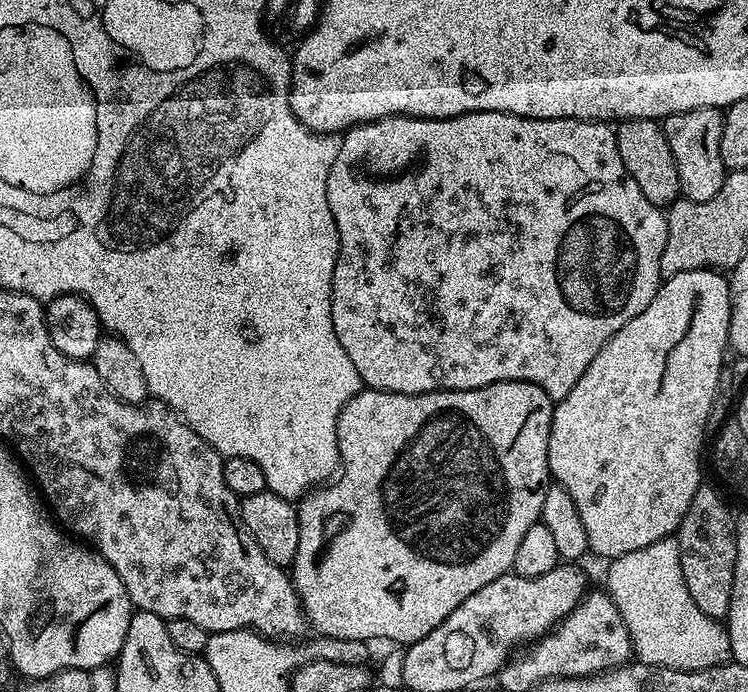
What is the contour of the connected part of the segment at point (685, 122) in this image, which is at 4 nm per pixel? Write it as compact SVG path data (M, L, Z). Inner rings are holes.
M695 108L663 117L662 127L666 142L670 142L670 154L678 166L680 196L690 202L706 202L722 190L726 169L722 162L722 122L724 114L718 108Z

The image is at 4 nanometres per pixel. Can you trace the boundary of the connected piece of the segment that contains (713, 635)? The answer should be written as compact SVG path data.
M679 539L659 540L650 546L642 546L642 550L622 554L618 559L611 561L607 568L606 591L611 596L614 606L618 606L622 622L626 622L626 630L632 639L634 656L639 663L693 672L713 668L732 660L732 647L727 627L721 621L712 620L706 614L702 614L702 610L694 606L690 590L686 590L686 578L682 578Z

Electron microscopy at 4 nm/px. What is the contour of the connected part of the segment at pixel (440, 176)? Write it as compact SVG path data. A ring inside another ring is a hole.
M471 112L471 113L470 113L470 114L458 114L458 115L457 115L457 116L451 116L451 117L450 117L450 118L418 118L418 117L417 117L417 116L383 116L383 117L382 117L382 119L381 119L381 120L371 120L371 121L370 121L370 122L366 122L366 123L365 123L365 124L356 124L356 125L354 125L354 126L353 126L353 128L349 128L349 129L348 129L348 131L347 131L347 132L345 132L345 133L343 133L343 135L341 135L341 136L340 136L340 149L339 149L339 150L338 150L338 158L334 158L334 166L330 166L330 178L326 178L326 202L330 202L330 214L334 214L334 226L338 226L338 242L339 242L339 243L340 243L340 249L339 249L339 250L338 250L338 262L337 262L337 263L336 263L336 265L335 265L335 266L334 266L334 282L333 282L333 283L332 283L332 301L331 301L331 302L330 302L330 314L331 314L331 315L332 315L332 321L333 321L333 322L334 322L334 334L338 334L338 342L342 342L342 350L346 350L346 354L347 354L347 355L348 355L348 357L349 357L349 358L350 358L350 362L354 362L354 370L358 370L358 374L359 374L359 375L360 375L360 382L361 382L361 385L364 385L364 386L367 386L367 387L370 387L370 388L373 388L373 389L374 389L374 390L382 390L382 391L383 391L383 392L393 392L393 393L394 393L394 394L426 394L426 393L427 393L427 392L443 392L443 391L444 391L444 390L474 390L474 389L475 389L475 388L481 388L481 387L482 387L482 386L490 386L490 385L491 385L491 384L493 384L493 383L494 383L494 382L510 382L510 381L511 381L511 380L517 380L517 381L518 381L518 382L530 382L530 383L531 383L531 384L533 384L533 385L534 385L534 386L538 386L538 387L539 387L539 388L541 388L541 389L542 389L542 390L546 390L546 394L547 394L547 395L548 395L548 397L549 397L549 398L550 398L550 399L552 399L552 401L554 401L554 402L555 402L555 401L558 401L558 400L561 400L561 399L562 399L562 398L566 398L566 394L570 394L570 390L574 390L574 382L578 382L578 378L582 378L582 374L586 374L586 366L590 366L590 362L594 362L594 354L598 354L598 350L602 350L602 346L606 346L606 342L607 342L607 341L608 341L608 340L609 340L609 339L610 339L610 338L614 338L614 334L618 334L618 330L622 330L622 326L626 326L626 322L630 322L630 318L634 318L634 317L635 317L635 316L637 316L637 315L638 315L638 314L642 314L642 310L646 310L646 306L650 306L650 302L651 302L651 301L652 301L652 299L653 299L653 298L654 298L654 294L655 294L655 293L656 293L656 292L657 292L657 290L659 290L659 288L660 288L660 286L661 286L661 283L662 283L662 277L661 277L661 274L660 274L660 263L661 263L661 262L662 262L662 250L663 250L663 249L664 249L664 247L665 247L665 246L666 246L666 234L667 234L667 233L668 233L668 218L667 218L667 215L665 215L665 213L664 213L664 212L663 212L663 211L662 211L662 210L661 210L661 209L660 209L660 207L659 207L659 206L657 206L657 204L655 204L655 203L654 203L654 202L650 202L650 198L646 198L646 194L642 194L642 190L638 190L638 182L634 182L634 178L630 178L630 170L626 170L626 166L625 166L625 165L624 165L624 163L623 163L623 162L622 162L622 154L618 154L618 142L617 142L617 141L616 141L616 134L615 134L615 131L613 131L613 129L612 129L612 128L611 128L611 127L609 127L609 125L608 125L608 124L607 124L607 123L604 123L604 122L601 122L601 121L599 121L599 120L539 120L539 119L538 119L538 118L522 118L522 117L521 117L521 116L515 116L515 115L514 115L514 114L506 114L506 113L505 113L505 112Z

